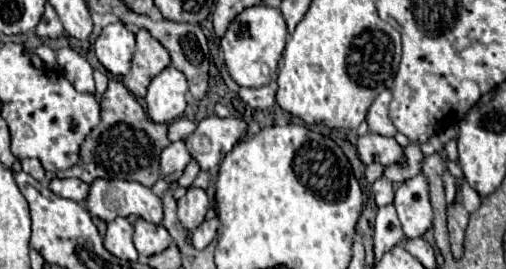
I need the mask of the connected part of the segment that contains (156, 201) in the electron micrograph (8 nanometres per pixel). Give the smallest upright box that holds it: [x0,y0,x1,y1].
[85,180,163,224]

